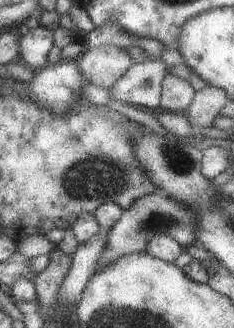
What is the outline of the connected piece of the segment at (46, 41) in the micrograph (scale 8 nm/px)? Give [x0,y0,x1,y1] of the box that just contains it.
[18,27,52,70]

